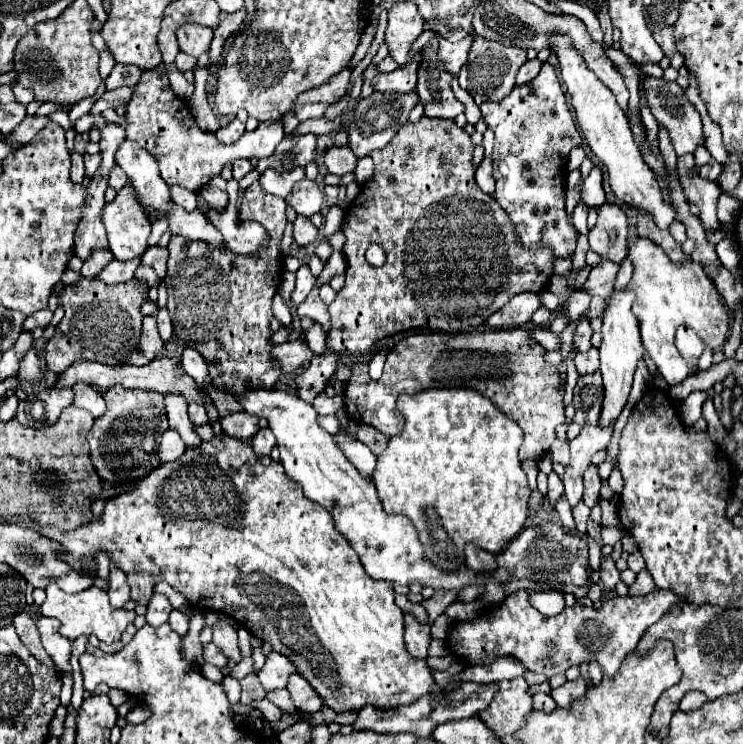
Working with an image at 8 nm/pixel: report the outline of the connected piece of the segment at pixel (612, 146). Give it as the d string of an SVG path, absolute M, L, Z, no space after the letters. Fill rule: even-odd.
M564 34L548 36L548 44L554 50L554 54L558 56L560 78L566 84L566 90L570 94L570 100L572 100L572 106L576 110L576 118L578 118L578 124L584 132L584 138L590 144L596 158L602 160L602 164L608 170L612 192L624 204L646 212L654 220L656 226L668 228L674 222L676 212L670 204L664 202L660 184L658 184L654 172L642 160L638 144L634 142L632 130L628 126L628 120L626 120L624 112L620 110L614 94L598 80L598 76L592 74L592 70L588 70L580 52L576 52L576 48L572 46L570 36L564 36Z

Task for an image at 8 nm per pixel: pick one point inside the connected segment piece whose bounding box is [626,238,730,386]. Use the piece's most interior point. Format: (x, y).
(668, 294)

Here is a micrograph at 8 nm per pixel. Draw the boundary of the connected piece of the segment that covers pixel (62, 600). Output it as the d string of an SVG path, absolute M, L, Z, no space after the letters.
M48 584L46 588L46 602L40 606L40 612L48 618L56 618L60 620L60 634L68 636L70 640L76 640L78 636L90 636L96 634L98 640L112 644L116 640L120 640L122 632L126 630L128 624L134 622L136 612L134 610L124 610L124 608L112 608L108 594L96 586L78 592L78 594L66 594L62 592L56 584Z

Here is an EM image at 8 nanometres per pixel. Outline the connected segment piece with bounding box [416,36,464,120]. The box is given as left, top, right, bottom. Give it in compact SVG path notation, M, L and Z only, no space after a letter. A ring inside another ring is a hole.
M434 36L434 40L424 46L416 92L420 96L420 102L424 104L426 116L454 120L458 114L464 112L464 106L454 98L454 92L450 88L452 76L444 72L444 64L440 64L436 50L438 50L438 36Z

